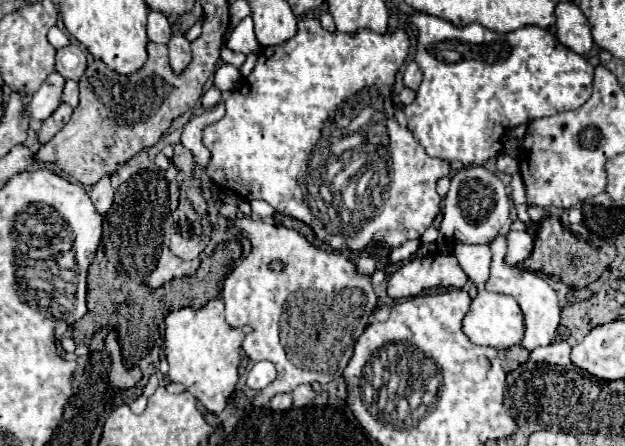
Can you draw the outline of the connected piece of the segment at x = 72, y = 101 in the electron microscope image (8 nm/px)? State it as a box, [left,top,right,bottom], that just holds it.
[62,81,78,107]

